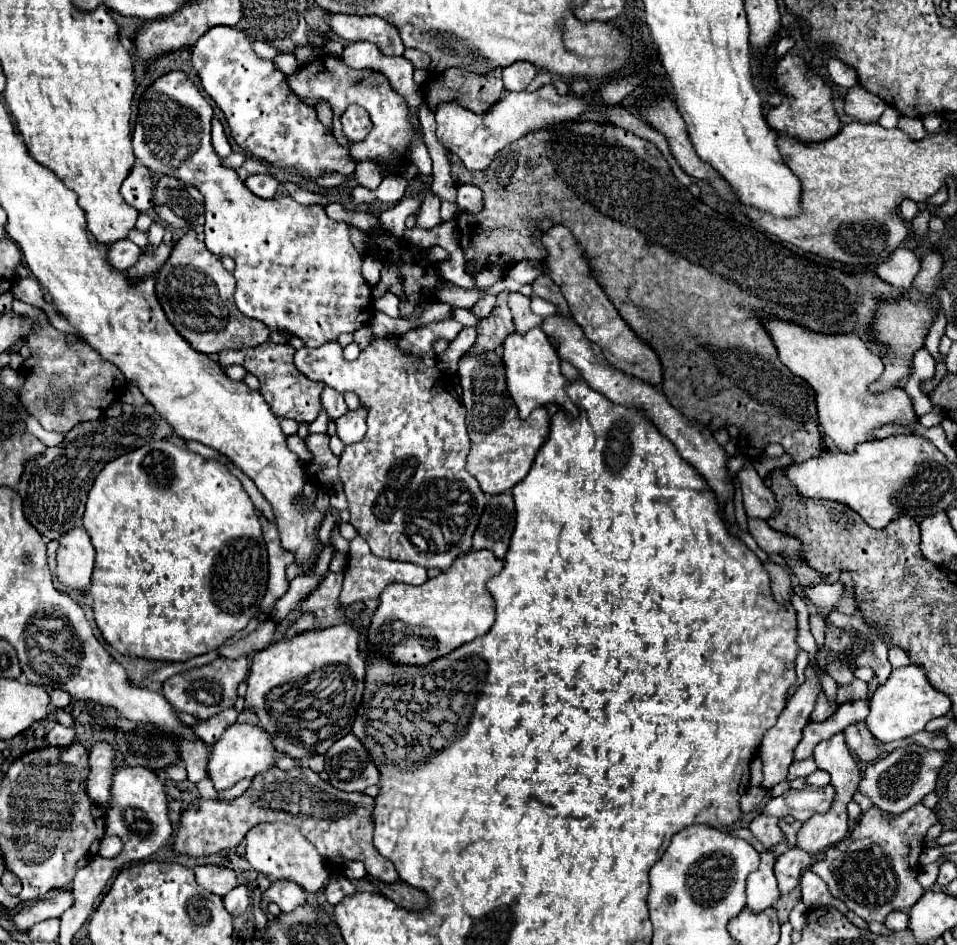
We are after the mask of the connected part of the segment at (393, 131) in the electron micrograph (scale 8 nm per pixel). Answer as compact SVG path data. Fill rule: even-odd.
M320 56L314 62L306 64L302 70L298 70L294 76L288 76L288 84L300 96L300 100L304 100L306 104L314 106L318 100L326 100L332 106L334 136L336 136L338 144L344 144L350 150L350 156L356 162L372 160L376 164L396 164L396 158L406 156L412 140L422 138L420 130L414 130L408 122L406 100L396 90L392 90L388 78L384 78L384 74L380 74L380 72L352 70L340 58L332 58L332 56L322 58ZM350 104L362 106L370 114L370 120L372 120L370 134L362 142L356 142L356 144L348 144L348 140L342 132L342 124L340 124L340 118Z

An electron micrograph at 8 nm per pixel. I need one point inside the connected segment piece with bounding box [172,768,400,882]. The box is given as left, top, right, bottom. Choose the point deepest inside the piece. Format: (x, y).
(339, 824)

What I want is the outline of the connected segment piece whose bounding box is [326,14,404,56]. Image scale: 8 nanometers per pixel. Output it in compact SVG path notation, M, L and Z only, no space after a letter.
M328 14L326 22L334 34L346 42L368 40L376 44L384 56L402 56L404 44L398 30L376 16L354 16L354 14Z

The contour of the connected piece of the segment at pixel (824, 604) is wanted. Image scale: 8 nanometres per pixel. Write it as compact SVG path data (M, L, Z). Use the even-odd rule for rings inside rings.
M822 582L822 584L818 584L818 586L804 588L804 594L812 600L814 608L816 608L822 616L826 616L826 614L830 614L830 612L836 610L836 602L840 600L842 592L844 592L844 586L842 586L840 582L836 582L836 584L826 584L826 582Z

